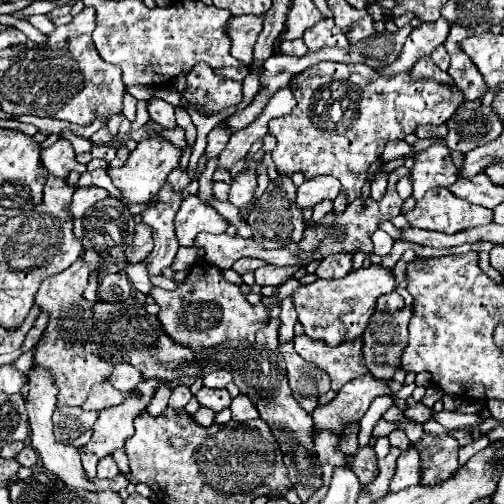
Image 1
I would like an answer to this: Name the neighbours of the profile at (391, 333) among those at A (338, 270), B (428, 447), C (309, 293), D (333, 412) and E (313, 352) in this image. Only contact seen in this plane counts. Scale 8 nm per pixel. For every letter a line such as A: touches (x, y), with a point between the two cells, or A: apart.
A: apart
B: apart
C: touches (367, 322)
D: touches (377, 379)
E: touches (363, 355)

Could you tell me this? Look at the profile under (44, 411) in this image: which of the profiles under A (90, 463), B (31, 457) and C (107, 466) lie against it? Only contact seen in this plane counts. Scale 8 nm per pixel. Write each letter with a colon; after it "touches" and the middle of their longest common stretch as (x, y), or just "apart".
A: touches (84, 469)
B: touches (33, 449)
C: touches (108, 478)

